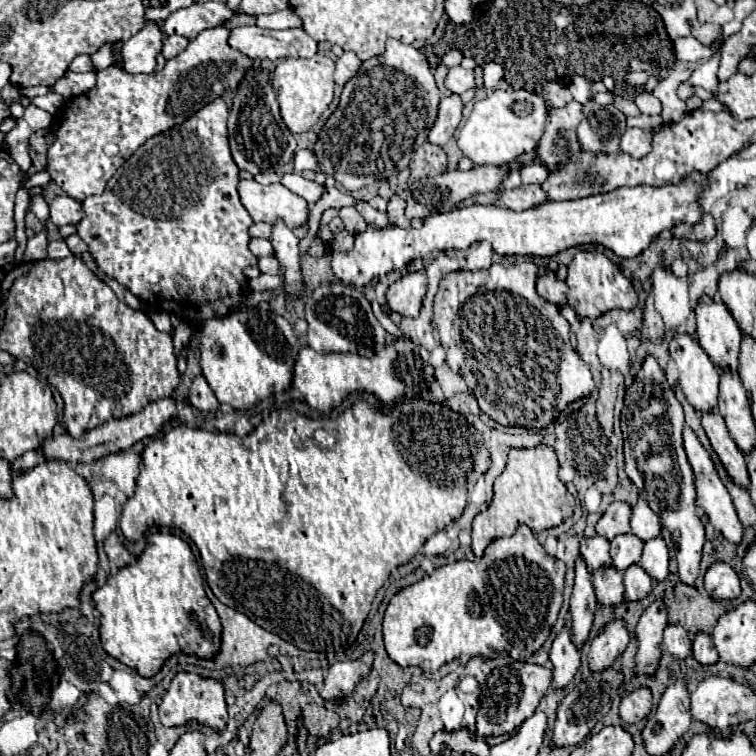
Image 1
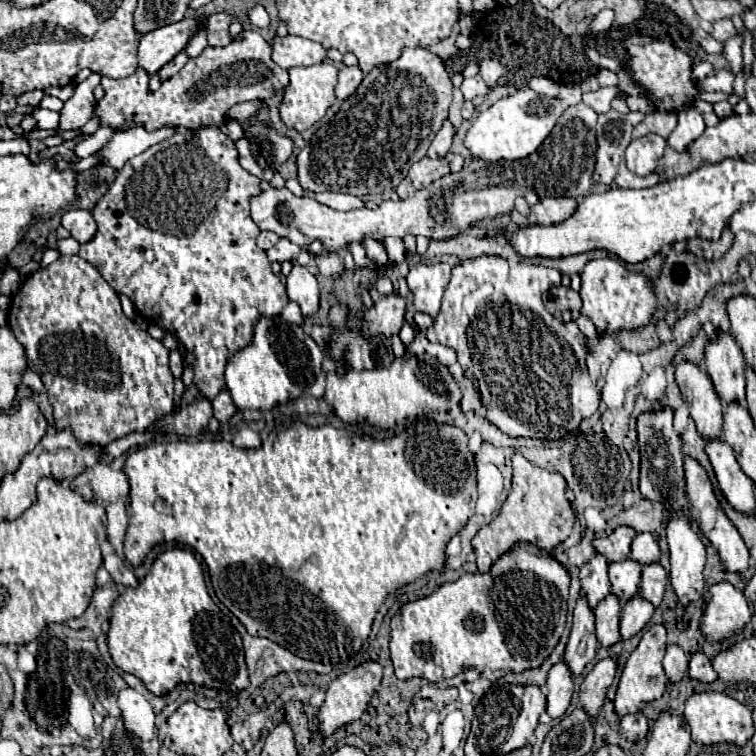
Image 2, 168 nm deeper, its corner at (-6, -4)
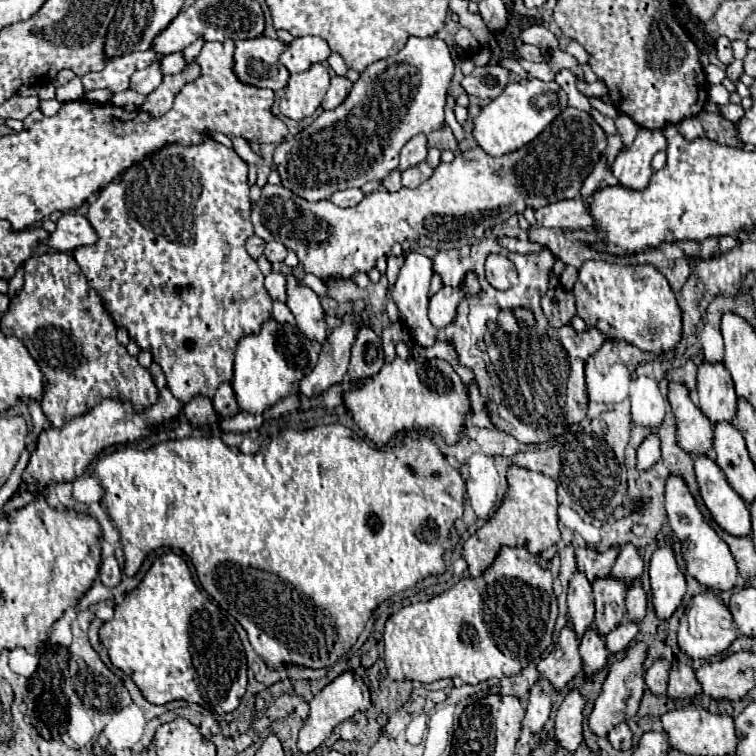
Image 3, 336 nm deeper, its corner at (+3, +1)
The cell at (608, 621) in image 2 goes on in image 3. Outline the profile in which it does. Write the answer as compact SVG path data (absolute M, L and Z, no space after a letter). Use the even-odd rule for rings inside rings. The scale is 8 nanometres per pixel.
M594 626L588 628L588 632L580 640L580 656L584 660L584 672L594 674L608 662L608 650L604 644L604 638L596 632Z

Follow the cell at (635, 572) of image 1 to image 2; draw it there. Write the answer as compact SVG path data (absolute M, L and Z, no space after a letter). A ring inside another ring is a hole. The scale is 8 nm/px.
M633 597L633 601L627 601L627 605L623 607L623 617L621 617L621 639L631 639L635 637L639 631L645 629L645 625L649 623L651 615L653 615L653 605L649 605L649 601L645 601L643 597Z

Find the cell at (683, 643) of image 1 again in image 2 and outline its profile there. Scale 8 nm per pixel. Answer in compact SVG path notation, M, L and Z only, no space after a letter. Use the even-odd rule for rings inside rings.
M669 645L663 657L663 669L665 669L669 683L679 683L685 677L687 665L689 665L689 655L681 647Z

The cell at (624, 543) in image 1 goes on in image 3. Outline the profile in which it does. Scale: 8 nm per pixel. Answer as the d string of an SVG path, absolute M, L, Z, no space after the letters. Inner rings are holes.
M606 576L604 580L596 580L594 588L594 604L596 604L596 618L594 626L604 636L614 630L626 616L624 596L628 586L624 580L616 580L614 576Z

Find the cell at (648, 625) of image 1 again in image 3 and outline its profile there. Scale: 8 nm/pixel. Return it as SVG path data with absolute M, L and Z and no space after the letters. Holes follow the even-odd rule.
M634 642L632 646L628 646L626 656L614 664L610 664L606 682L602 686L602 692L598 696L598 700L594 702L594 710L588 716L588 726L592 728L594 734L598 736L606 736L618 722L626 722L628 718L632 718L638 712L642 694L644 694L644 660L648 654L648 644L646 642Z

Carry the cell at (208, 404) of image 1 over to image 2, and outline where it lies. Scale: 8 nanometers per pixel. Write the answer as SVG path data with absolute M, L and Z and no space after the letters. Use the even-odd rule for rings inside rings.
M223 389L211 403L213 403L213 415L215 415L215 419L221 421L221 423L229 421L229 419L235 415L235 411L237 411L237 407L233 405L231 393L229 393L227 389Z

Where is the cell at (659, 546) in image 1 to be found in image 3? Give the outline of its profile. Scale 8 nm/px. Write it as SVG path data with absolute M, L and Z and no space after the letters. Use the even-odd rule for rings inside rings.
M632 580L632 584L628 586L628 594L626 594L626 618L628 620L642 620L646 614L646 606L648 606L648 598L646 592L640 584L640 580Z

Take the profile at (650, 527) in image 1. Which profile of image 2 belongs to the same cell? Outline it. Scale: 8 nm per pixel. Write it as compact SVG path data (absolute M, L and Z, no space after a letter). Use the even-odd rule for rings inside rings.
M639 533L633 543L631 543L631 555L629 559L641 563L641 565L651 565L657 563L661 557L657 539L651 533Z

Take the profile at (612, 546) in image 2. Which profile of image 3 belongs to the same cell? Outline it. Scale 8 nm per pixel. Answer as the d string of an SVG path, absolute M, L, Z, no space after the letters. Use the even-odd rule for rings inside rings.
M608 548L606 552L596 552L596 550L576 550L576 560L578 568L586 572L588 580L594 582L596 578L604 578L610 574L614 560L618 556L618 548Z

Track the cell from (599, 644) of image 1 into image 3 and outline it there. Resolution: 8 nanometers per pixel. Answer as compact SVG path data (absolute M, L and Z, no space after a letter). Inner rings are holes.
M570 690L556 714L554 734L556 734L558 742L570 752L574 752L578 748L578 744L582 742L584 708L586 708L586 698L578 690Z

